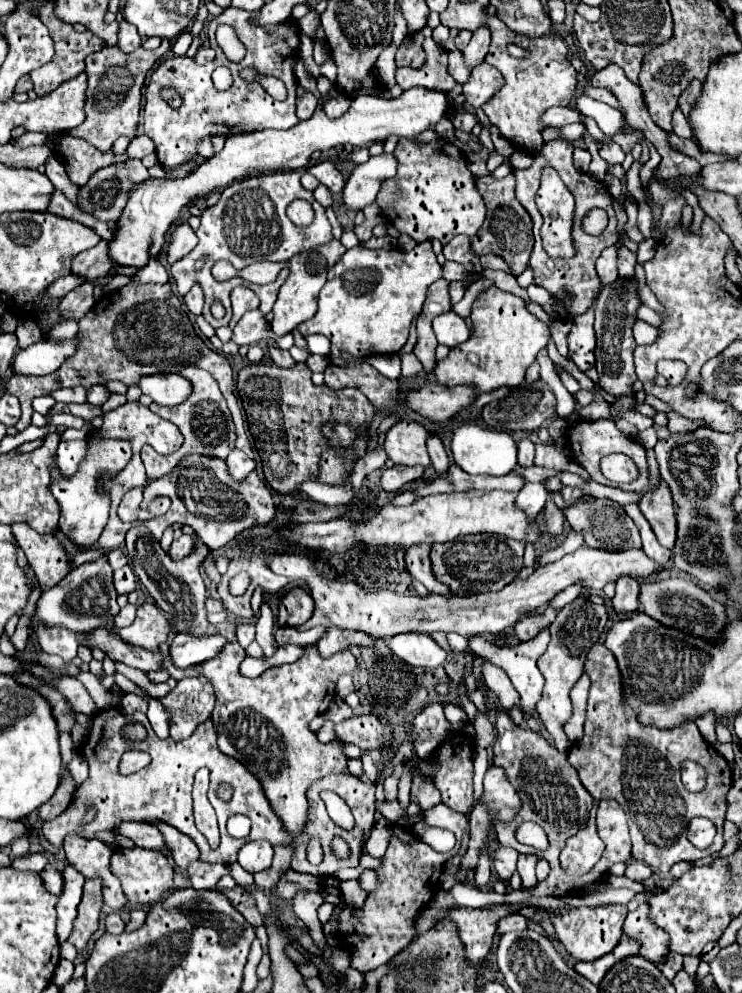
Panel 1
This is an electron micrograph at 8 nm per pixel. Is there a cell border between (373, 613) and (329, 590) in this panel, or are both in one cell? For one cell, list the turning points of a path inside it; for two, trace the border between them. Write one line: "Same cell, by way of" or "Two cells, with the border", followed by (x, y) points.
Same cell, by way of (375, 611)

